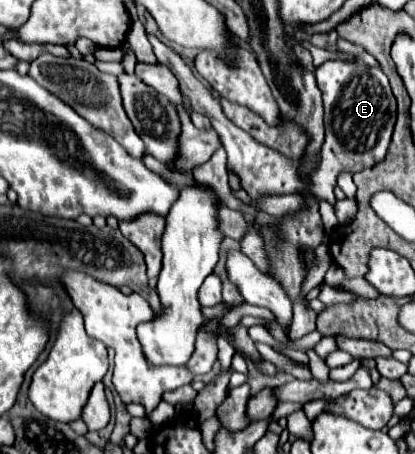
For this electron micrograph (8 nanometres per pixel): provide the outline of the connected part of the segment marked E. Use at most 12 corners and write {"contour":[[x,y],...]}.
{"contour":[[325,61],[315,195],[383,161],[397,101],[381,67]]}

